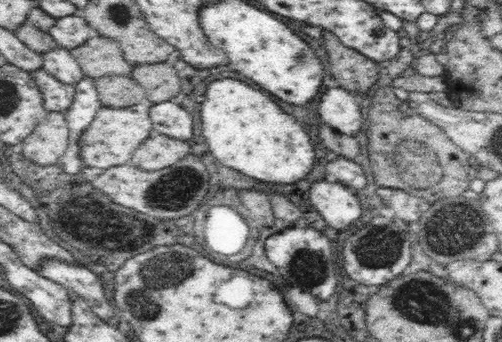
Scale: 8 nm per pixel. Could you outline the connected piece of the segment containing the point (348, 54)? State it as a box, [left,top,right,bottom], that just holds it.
[321,31,379,95]

